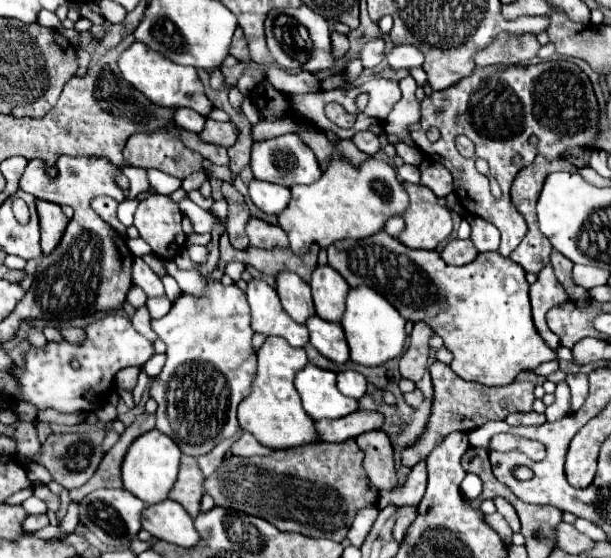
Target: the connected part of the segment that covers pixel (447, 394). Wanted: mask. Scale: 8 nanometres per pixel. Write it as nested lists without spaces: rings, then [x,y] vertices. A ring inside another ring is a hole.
[[[435,361],[431,367],[431,377],[433,377],[433,387],[435,387],[435,399],[433,399],[433,413],[429,419],[429,425],[421,439],[413,443],[411,447],[403,449],[401,453],[401,463],[403,467],[411,469],[415,463],[425,459],[441,441],[453,433],[453,431],[473,431],[475,427],[483,425],[485,421],[491,419],[505,419],[509,413],[515,411],[532,411],[535,400],[533,384],[529,382],[514,381],[506,386],[487,387],[480,383],[469,383],[463,381],[451,367],[443,365],[441,361]]]

